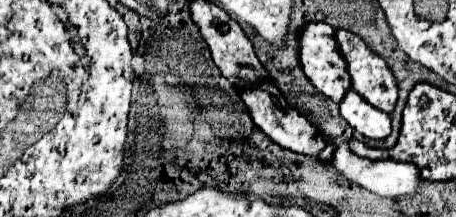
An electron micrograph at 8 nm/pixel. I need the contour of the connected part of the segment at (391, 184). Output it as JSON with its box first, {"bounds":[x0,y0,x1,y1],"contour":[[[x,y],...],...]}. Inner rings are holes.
{"bounds":[328,136,422,198],"contour":[[[328,136],[330,142],[336,144],[336,154],[332,156],[332,166],[336,166],[348,180],[360,184],[362,188],[378,194],[378,196],[388,196],[388,198],[398,198],[398,196],[414,196],[422,184],[422,176],[416,164],[412,162],[394,162],[394,160],[368,160],[360,158],[354,152],[348,150],[348,142],[340,142],[338,138]]]}

